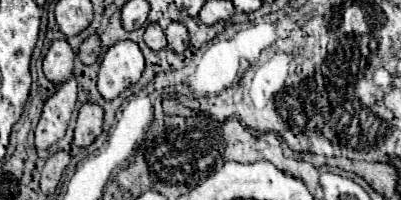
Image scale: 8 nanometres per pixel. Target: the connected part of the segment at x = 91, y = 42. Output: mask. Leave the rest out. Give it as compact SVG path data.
M88 35L88 37L84 39L80 51L78 51L78 57L80 57L82 63L90 65L90 63L94 63L94 61L98 59L100 49L102 49L102 47L100 47L100 39L98 39L98 35Z

